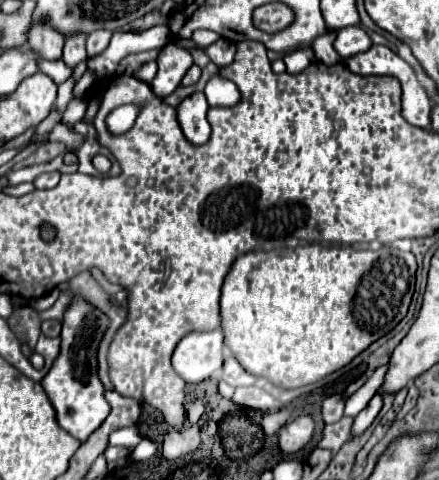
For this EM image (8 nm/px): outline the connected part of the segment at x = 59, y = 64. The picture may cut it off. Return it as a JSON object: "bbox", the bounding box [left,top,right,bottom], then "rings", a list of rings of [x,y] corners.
{"bbox":[39,59,73,85],"rings":[[[57,59],[57,61],[41,61],[39,69],[41,69],[43,73],[51,75],[57,85],[63,83],[67,77],[71,77],[71,73],[73,73],[73,69],[71,69],[69,65],[65,65],[63,59]]]}

